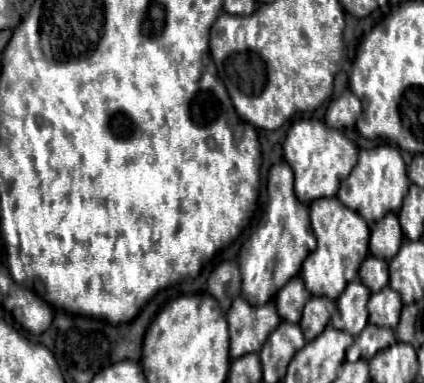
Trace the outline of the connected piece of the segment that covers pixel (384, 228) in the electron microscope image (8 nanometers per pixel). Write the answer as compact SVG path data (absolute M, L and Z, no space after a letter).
M387 214L387 218L381 218L373 226L369 252L377 258L391 260L397 254L401 242L403 242L403 232L399 226L399 218L397 214Z

